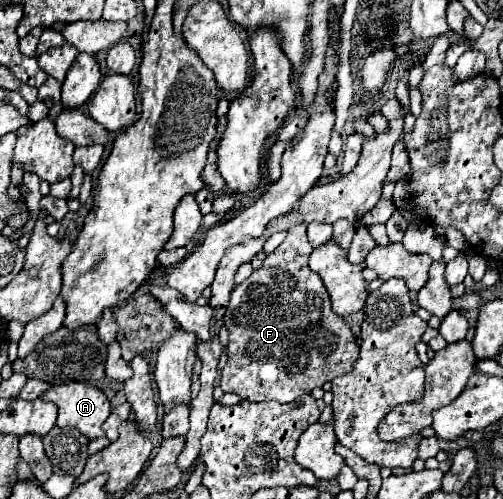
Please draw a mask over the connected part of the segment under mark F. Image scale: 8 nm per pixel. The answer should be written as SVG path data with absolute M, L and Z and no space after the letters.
M294 225L288 229L284 243L264 259L262 267L256 269L242 285L234 287L224 315L224 325L230 331L230 343L226 349L228 365L224 367L220 379L224 393L236 393L246 401L290 403L300 395L310 393L314 387L322 387L326 381L332 381L352 369L358 359L356 339L344 319L334 315L322 279L310 271L310 253L312 247L306 239L306 225Z

